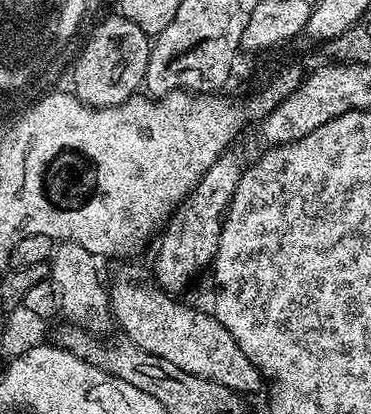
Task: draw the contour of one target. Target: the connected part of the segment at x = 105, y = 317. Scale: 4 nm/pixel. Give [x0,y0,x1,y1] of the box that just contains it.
[49,240,111,334]

